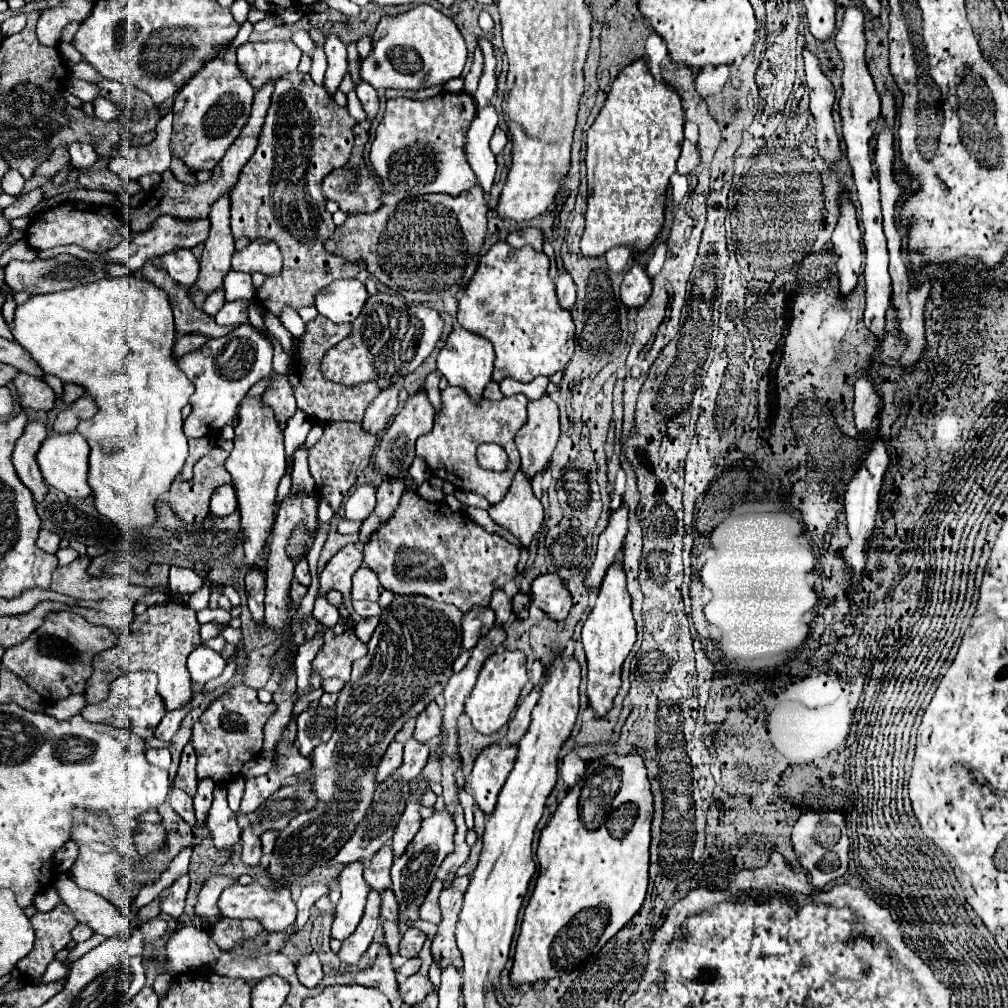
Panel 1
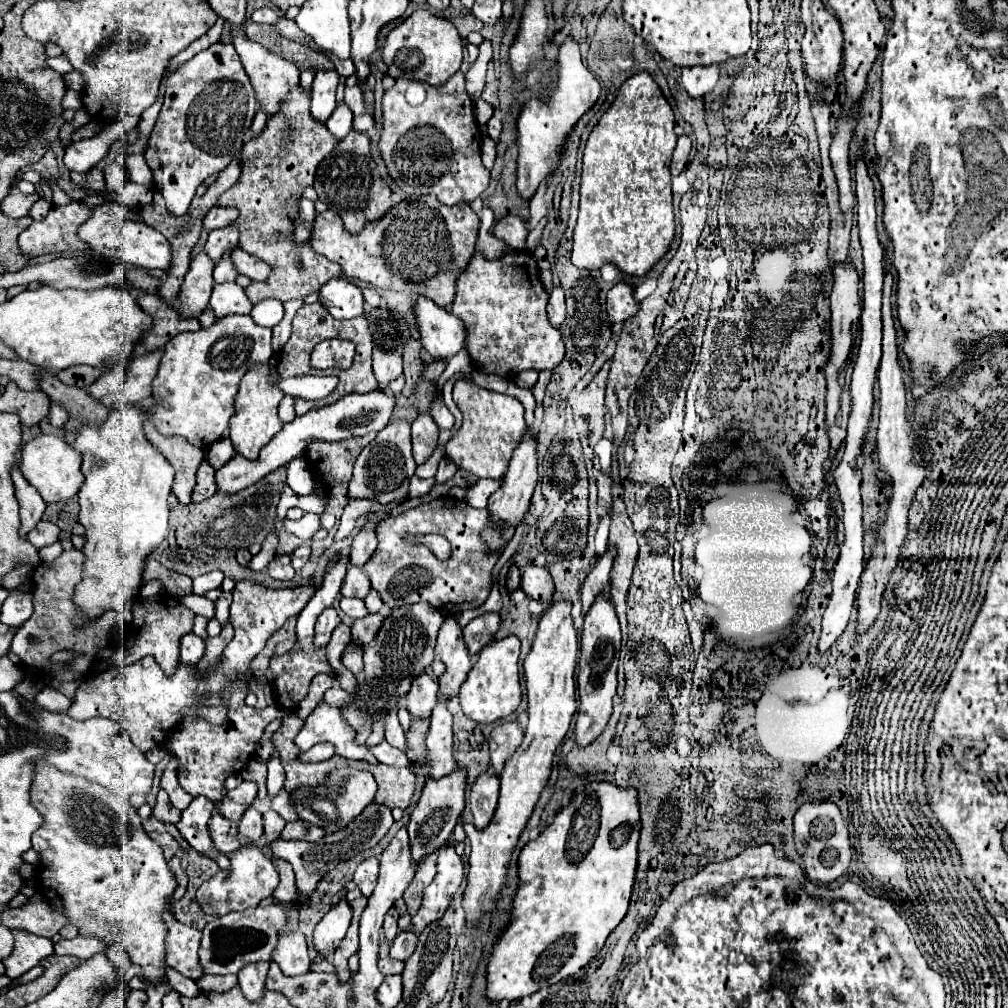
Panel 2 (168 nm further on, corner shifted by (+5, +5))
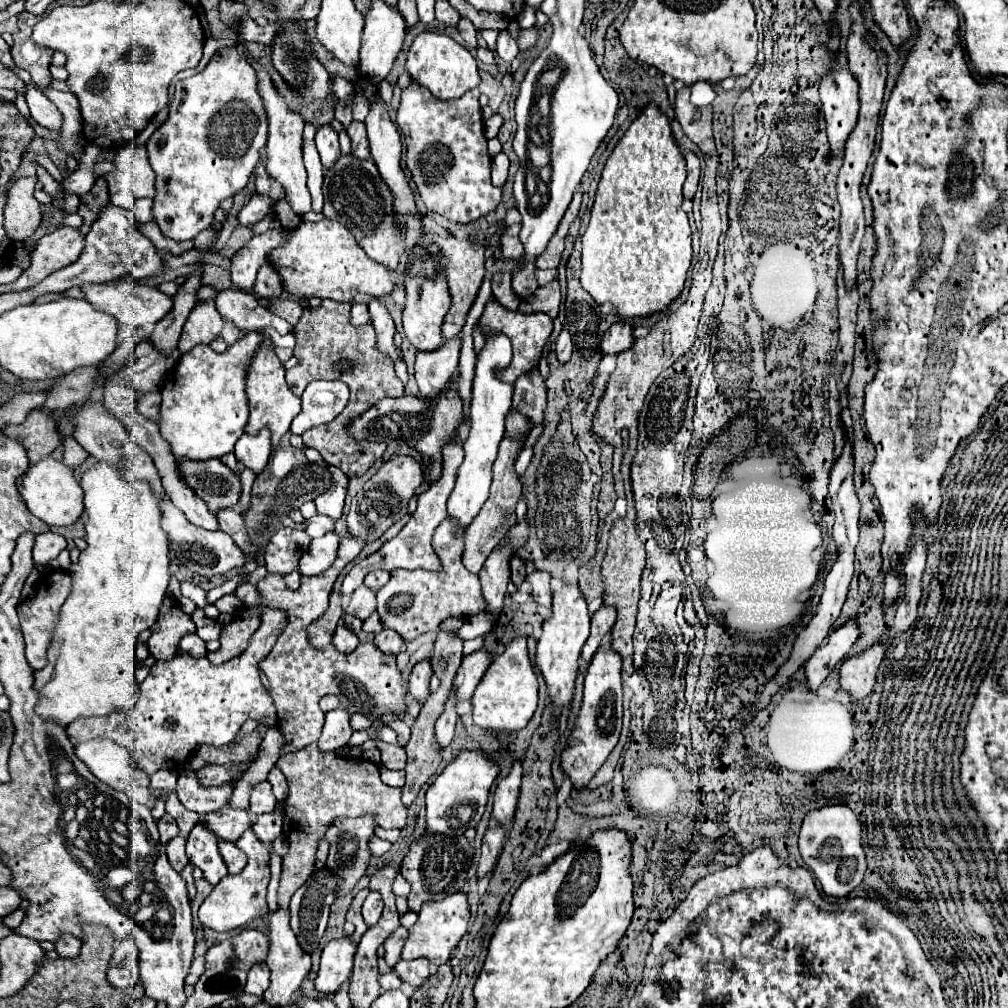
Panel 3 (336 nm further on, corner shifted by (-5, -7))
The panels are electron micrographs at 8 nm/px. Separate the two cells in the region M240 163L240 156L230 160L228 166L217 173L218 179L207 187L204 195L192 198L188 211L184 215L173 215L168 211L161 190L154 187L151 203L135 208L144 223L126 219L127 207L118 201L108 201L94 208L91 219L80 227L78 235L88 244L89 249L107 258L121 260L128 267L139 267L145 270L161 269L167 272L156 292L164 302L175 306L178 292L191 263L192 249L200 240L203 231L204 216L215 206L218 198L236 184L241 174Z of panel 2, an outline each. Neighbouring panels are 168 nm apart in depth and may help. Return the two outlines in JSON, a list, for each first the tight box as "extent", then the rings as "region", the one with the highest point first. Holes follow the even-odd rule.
[{"extent":[135,156,241,306],"region":[[[236,156],[230,160],[228,166],[224,167],[220,173],[217,173],[218,179],[216,179],[216,181],[214,181],[210,187],[207,187],[204,195],[198,197],[195,196],[192,198],[192,202],[189,203],[188,211],[185,212],[184,215],[173,215],[172,212],[168,211],[161,190],[159,190],[157,187],[154,187],[153,199],[151,203],[135,208],[136,213],[142,217],[144,224],[151,226],[152,228],[156,229],[156,231],[160,231],[160,233],[165,235],[166,239],[168,239],[168,241],[171,243],[171,270],[167,271],[164,279],[162,279],[161,286],[156,291],[158,294],[160,294],[160,297],[164,299],[164,302],[167,302],[171,306],[175,306],[177,303],[178,292],[180,292],[180,287],[182,286],[184,276],[186,276],[191,263],[192,249],[200,240],[200,235],[203,231],[202,223],[204,216],[208,214],[208,210],[215,206],[218,198],[225,191],[228,191],[228,189],[232,188],[232,186],[236,184],[241,174],[240,163],[240,156]]]},{"extent":[78,201,172,272],"region":[[[118,201],[98,205],[94,208],[91,219],[78,230],[80,239],[88,244],[89,249],[107,258],[121,260],[128,267],[161,269],[165,272],[171,270],[172,249],[168,239],[151,226],[126,219],[126,210],[127,207]]]}]

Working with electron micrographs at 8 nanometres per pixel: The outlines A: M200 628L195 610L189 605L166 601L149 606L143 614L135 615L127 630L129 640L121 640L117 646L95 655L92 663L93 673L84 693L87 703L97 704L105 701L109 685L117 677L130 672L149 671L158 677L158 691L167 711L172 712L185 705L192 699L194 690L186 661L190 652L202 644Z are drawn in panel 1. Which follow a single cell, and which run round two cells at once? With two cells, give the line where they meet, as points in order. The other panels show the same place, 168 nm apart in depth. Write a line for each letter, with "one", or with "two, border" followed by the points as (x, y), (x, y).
A: one

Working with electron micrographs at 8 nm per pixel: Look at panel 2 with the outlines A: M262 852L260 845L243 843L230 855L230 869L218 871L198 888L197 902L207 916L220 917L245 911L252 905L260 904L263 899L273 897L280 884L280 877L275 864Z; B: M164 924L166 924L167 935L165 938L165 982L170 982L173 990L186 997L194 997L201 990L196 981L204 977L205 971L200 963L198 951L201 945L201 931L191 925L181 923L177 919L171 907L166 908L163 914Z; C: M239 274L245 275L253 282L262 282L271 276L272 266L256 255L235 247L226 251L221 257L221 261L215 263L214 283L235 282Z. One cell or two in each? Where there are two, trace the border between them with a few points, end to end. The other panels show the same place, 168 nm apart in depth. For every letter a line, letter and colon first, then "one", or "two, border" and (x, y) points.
A: one
B: two, border (165, 966), (173, 967), (195, 981)
C: two, border (231, 250), (228, 258), (238, 274)

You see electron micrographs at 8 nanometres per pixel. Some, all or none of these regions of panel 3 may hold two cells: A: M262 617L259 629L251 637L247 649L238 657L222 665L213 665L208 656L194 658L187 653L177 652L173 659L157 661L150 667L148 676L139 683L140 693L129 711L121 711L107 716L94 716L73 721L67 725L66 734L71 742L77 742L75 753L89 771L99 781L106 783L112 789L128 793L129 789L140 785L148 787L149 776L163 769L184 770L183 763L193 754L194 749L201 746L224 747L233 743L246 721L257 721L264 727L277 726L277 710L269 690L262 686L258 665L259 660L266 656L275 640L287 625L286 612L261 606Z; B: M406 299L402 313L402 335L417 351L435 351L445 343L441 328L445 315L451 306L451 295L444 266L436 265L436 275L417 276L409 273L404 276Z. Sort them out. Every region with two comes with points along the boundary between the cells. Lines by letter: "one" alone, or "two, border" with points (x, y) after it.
A: two, border (78, 744), (91, 738), (107, 738), (123, 746), (129, 752), (130, 763), (149, 775)
B: one

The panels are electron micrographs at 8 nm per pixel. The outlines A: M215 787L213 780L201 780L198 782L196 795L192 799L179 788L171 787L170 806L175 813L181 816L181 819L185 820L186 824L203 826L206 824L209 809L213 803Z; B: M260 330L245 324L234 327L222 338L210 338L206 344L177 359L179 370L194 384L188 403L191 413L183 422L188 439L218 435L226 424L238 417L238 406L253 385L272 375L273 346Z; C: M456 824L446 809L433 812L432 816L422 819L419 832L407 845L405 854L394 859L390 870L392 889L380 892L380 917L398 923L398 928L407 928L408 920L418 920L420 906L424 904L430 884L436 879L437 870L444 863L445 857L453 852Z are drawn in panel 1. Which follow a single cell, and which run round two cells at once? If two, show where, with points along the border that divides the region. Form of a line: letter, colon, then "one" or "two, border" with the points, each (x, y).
A: two, border (192, 798), (194, 812), (196, 825)
B: one
C: two, border (392, 889), (398, 905), (398, 922)

